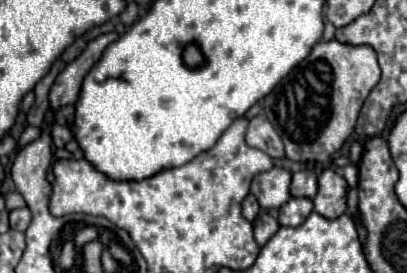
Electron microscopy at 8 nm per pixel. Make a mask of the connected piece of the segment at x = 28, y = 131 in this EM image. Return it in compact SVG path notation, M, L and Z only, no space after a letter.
M27 125L26 127L29 128L26 128L23 131L19 139L18 142L19 149L23 148L24 146L26 146L27 144L29 144L30 142L32 142L33 140L37 139L40 136L40 128L37 128L36 126L30 126L30 125Z

